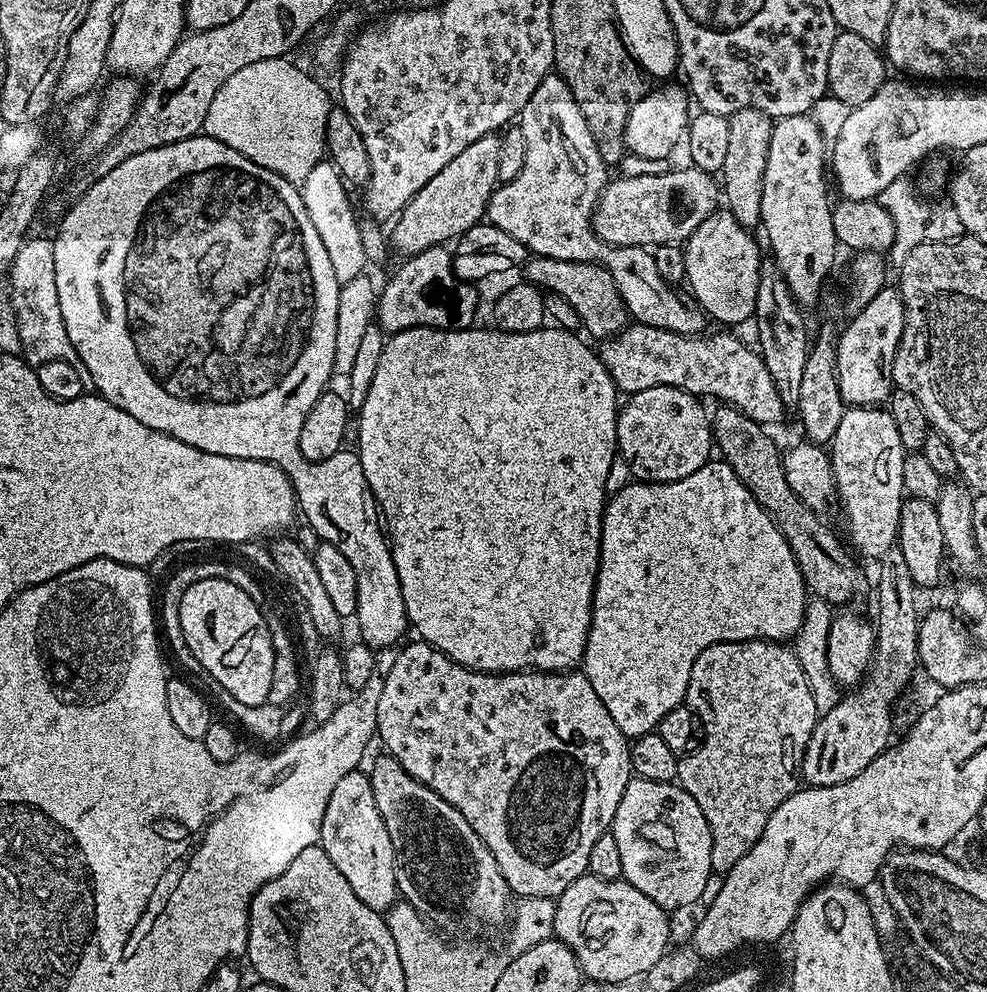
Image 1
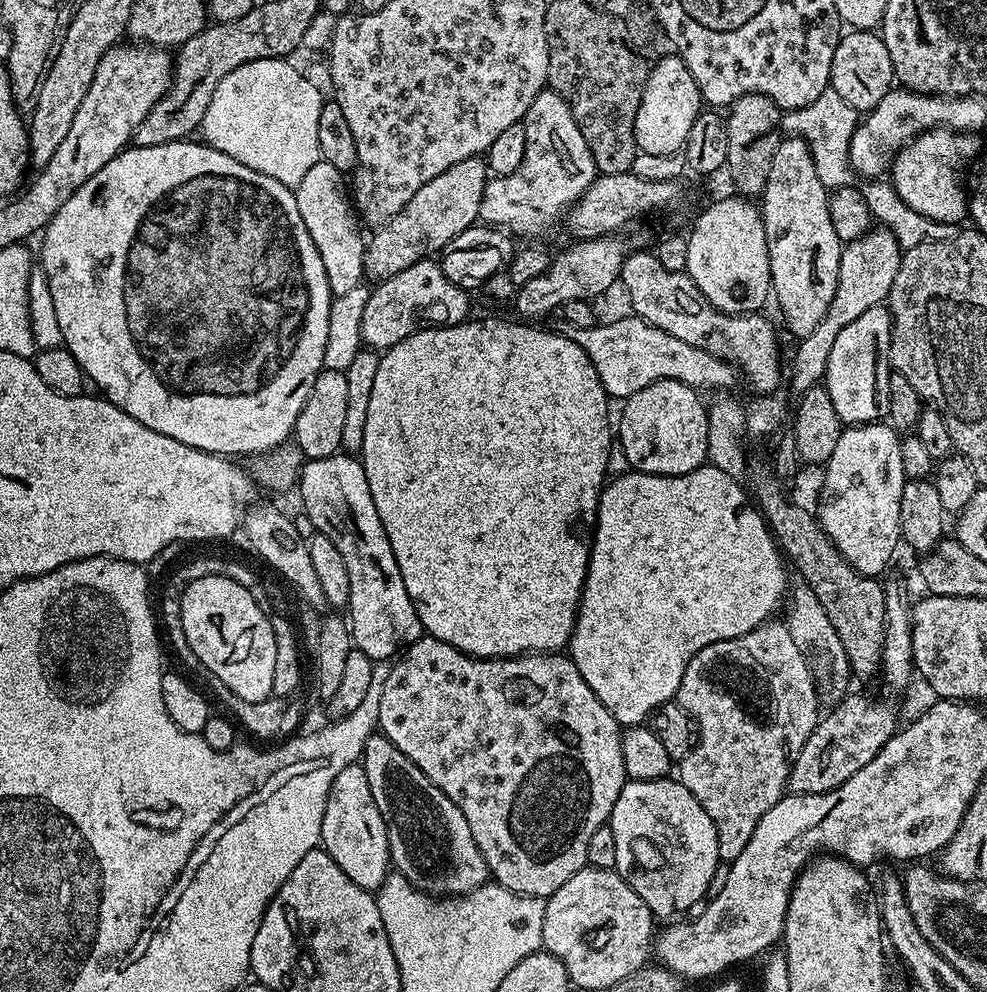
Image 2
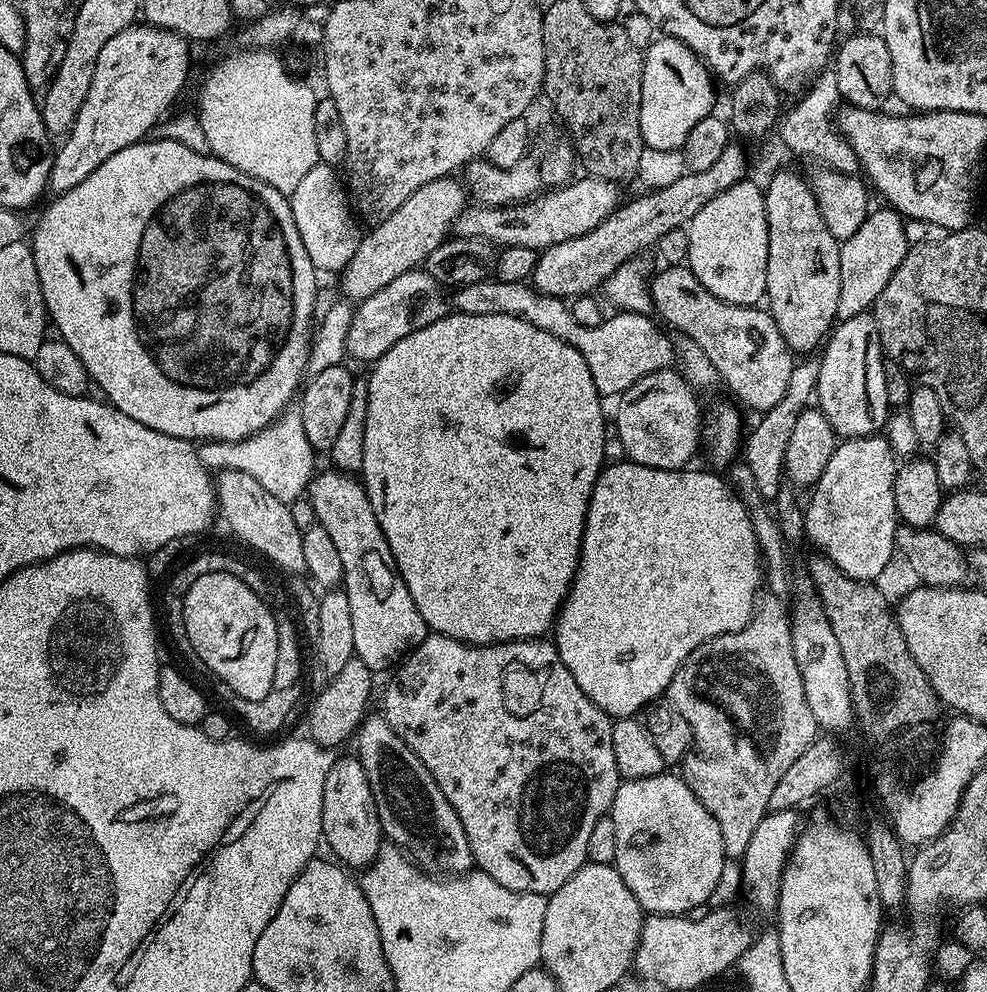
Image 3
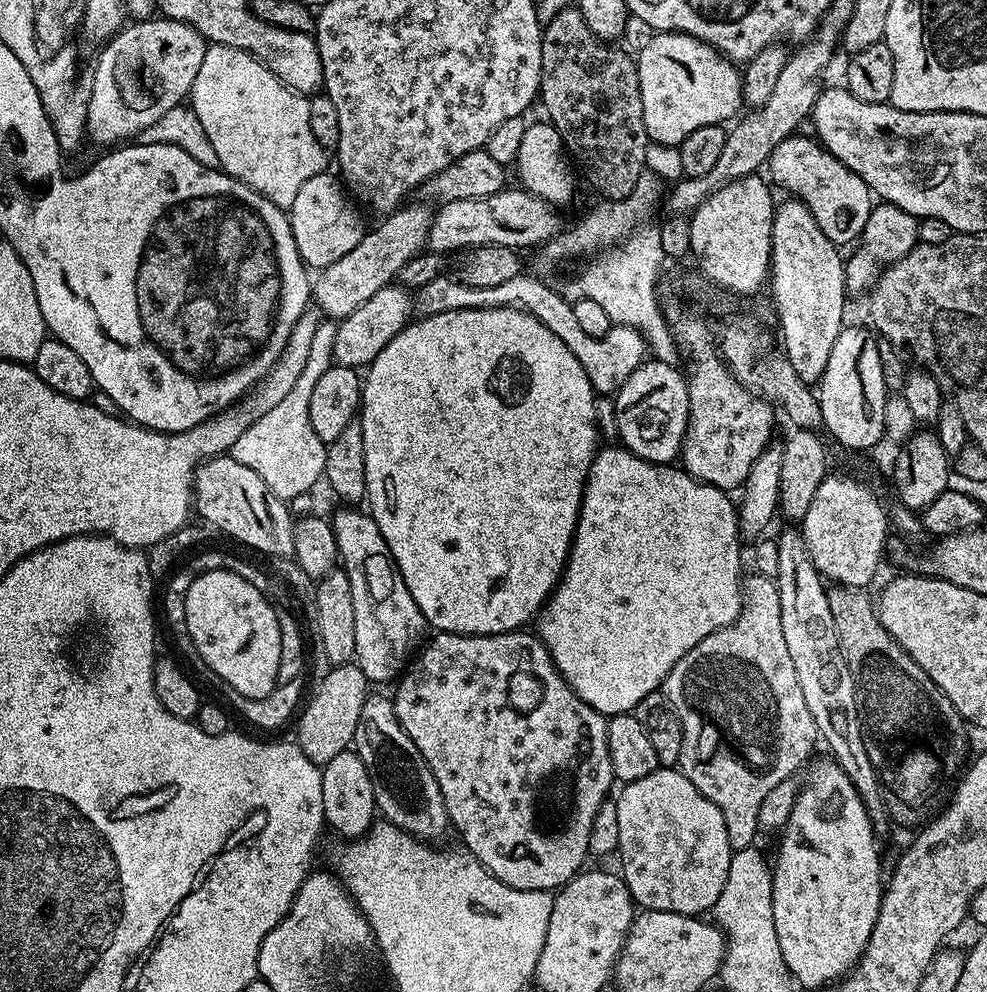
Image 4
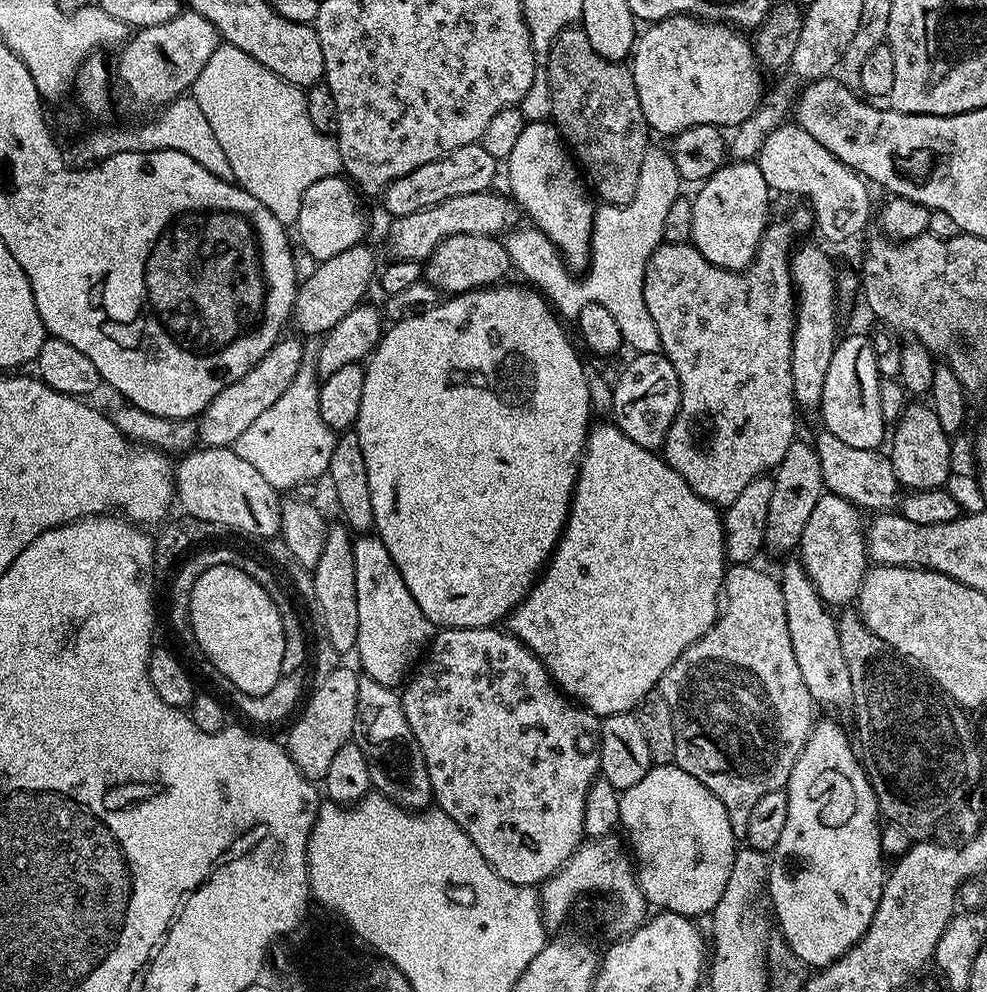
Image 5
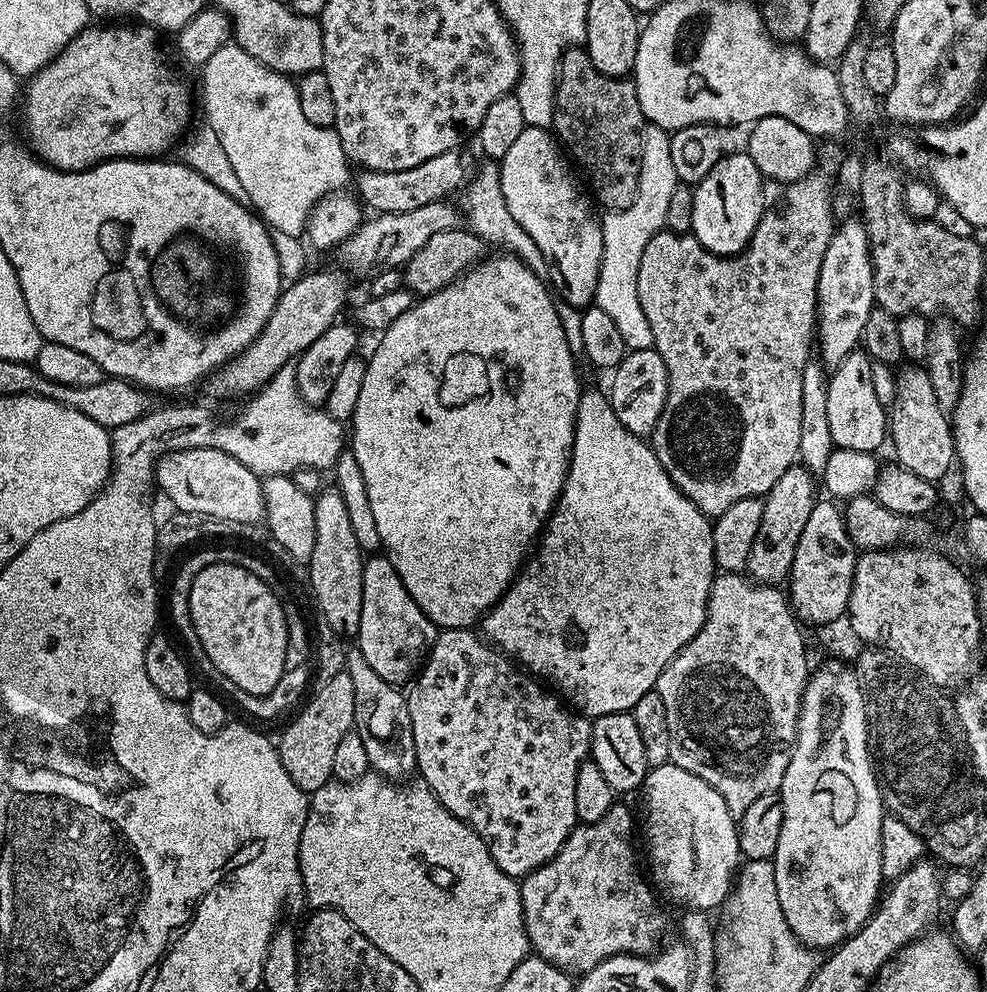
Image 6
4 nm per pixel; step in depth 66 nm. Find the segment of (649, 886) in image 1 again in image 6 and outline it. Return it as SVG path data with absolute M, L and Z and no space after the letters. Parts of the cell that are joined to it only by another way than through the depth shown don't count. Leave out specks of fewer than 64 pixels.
M671 762L649 771L643 782L643 792L644 844L648 847L648 860L652 863L650 880L655 891L665 901L681 904L684 910L719 909L728 899L734 877L742 864L737 817L730 814L726 802L722 802L722 794L718 794L710 782L702 782L698 774L690 774L690 770L682 770L682 766Z

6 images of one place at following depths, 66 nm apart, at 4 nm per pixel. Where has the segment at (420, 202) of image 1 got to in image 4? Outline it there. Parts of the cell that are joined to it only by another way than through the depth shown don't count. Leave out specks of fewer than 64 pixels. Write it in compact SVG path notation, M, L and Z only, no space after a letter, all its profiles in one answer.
M423 203L413 208L407 206L389 212L376 229L365 231L364 237L358 242L354 250L319 269L317 278L310 288L310 296L315 307L323 312L325 317L339 322L345 320L362 302L374 298L378 290L389 287L399 277L402 266L410 262L415 256L421 255L426 248L428 228L432 225L433 213L423 208Z

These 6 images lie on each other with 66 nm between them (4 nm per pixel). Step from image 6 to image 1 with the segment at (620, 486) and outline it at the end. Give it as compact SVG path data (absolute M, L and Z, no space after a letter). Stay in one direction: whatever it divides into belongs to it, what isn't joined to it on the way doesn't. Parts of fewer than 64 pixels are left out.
M712 458L701 466L700 471L687 474L678 481L658 483L631 482L607 497L604 505L604 521L602 522L602 538L600 539L600 569L596 575L596 589L592 599L592 621L586 638L586 650L582 661L585 678L594 686L594 694L602 698L606 710L610 710L610 718L618 722L618 730L629 738L644 736L655 732L660 727L662 718L670 714L670 710L681 707L688 695L690 670L694 670L694 662L702 650L715 644L738 642L739 640L775 640L788 642L793 639L802 626L804 611L810 599L810 593L804 586L804 579L798 570L798 562L794 562L794 554L782 534L782 530L770 518L770 514L757 504L756 499L748 494L746 486L734 474L734 470L723 459Z

